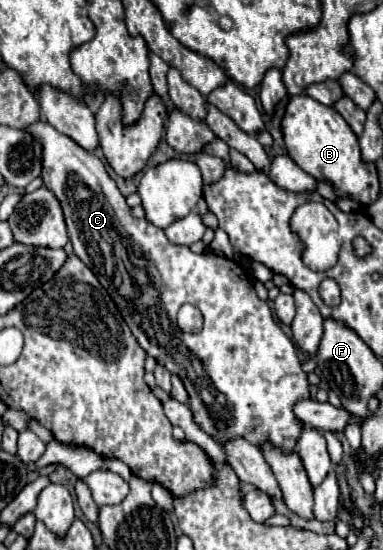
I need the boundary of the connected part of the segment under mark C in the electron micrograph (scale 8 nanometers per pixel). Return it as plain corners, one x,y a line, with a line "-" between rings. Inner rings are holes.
39,120
25,128
43,146
43,186
55,194
61,202
69,240
73,242
75,254
99,276
99,282
115,300
123,320
131,328
141,348
153,356
169,372
177,374
189,396
193,420
211,436
243,436
253,444
271,440
285,452
291,452
301,426
291,416
291,400
309,398
307,374
297,358
297,348
273,320
267,302
259,300
245,268
215,252
195,254
187,246
171,244
161,228
147,224
147,220
135,220
129,206
107,174
103,162
89,150
75,144
69,136
59,134
51,124
-
181,304
193,304
201,310
205,324
197,334
187,334
177,326
177,310

